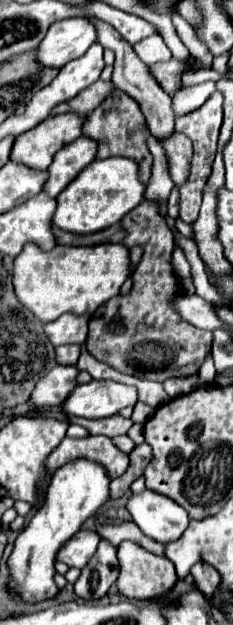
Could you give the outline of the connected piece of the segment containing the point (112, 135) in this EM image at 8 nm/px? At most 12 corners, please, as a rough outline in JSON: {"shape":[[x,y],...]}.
{"shape":[[113,93],[87,115],[97,159],[139,163],[147,185],[153,157],[145,117],[129,95]]}

